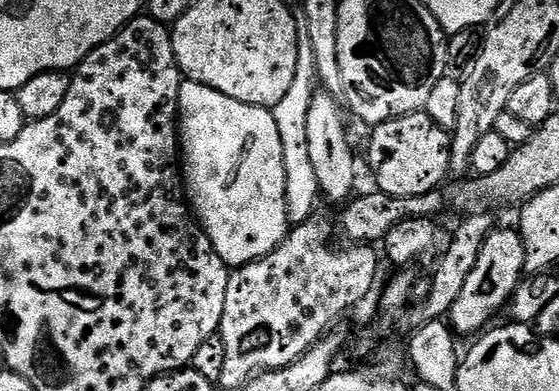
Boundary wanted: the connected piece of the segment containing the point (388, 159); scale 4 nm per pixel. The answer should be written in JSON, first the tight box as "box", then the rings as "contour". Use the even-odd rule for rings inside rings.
{"box":[370,112,451,196],"contour":[[[425,112],[405,114],[373,127],[370,133],[370,170],[381,193],[388,196],[424,196],[439,189],[450,173],[451,131],[440,128]]]}

